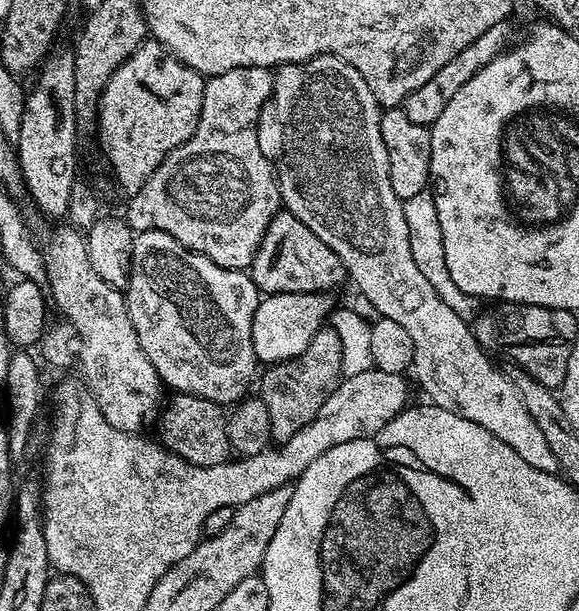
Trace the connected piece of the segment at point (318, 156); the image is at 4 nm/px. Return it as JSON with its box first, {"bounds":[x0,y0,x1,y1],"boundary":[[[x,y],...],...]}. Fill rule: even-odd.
{"bounds":[257,55,559,475],"boundary":[[[318,55],[304,63],[286,63],[274,72],[274,77],[275,84],[271,90],[271,97],[264,107],[259,109],[257,141],[261,145],[261,153],[265,153],[265,157],[273,164],[275,177],[279,180],[279,197],[282,206],[293,212],[302,223],[309,225],[309,229],[313,229],[313,233],[317,233],[317,237],[321,237],[321,241],[325,241],[325,245],[329,245],[329,249],[333,249],[333,253],[341,257],[346,278],[355,282],[355,287],[363,294],[364,301],[376,311],[374,314],[389,321],[397,321],[397,325],[403,326],[405,333],[409,333],[409,337],[413,340],[415,379],[419,382],[420,389],[431,398],[428,400],[434,406],[449,409],[449,413],[453,413],[457,419],[473,421],[473,425],[481,425],[481,429],[485,429],[487,434],[492,435],[496,443],[509,445],[509,449],[517,453],[517,457],[525,461],[526,466],[533,465],[533,469],[541,469],[543,475],[556,474],[559,471],[557,457],[553,457],[553,452],[545,442],[544,434],[541,433],[541,429],[537,429],[533,417],[529,417],[529,409],[525,409],[525,401],[521,401],[521,393],[517,393],[515,382],[511,380],[510,374],[491,364],[492,356],[484,351],[482,345],[475,339],[474,330],[469,326],[468,320],[457,317],[457,313],[453,313],[453,309],[449,309],[449,305],[445,305],[445,301],[437,297],[437,289],[429,285],[429,280],[422,275],[421,269],[417,269],[417,261],[413,261],[413,249],[409,249],[409,225],[405,225],[403,200],[397,197],[397,193],[393,193],[393,185],[389,185],[389,153],[385,149],[385,141],[381,141],[381,108],[373,97],[369,85],[365,85],[365,77],[361,77],[361,73],[353,69],[353,65],[341,61],[341,57],[332,55]]]}

